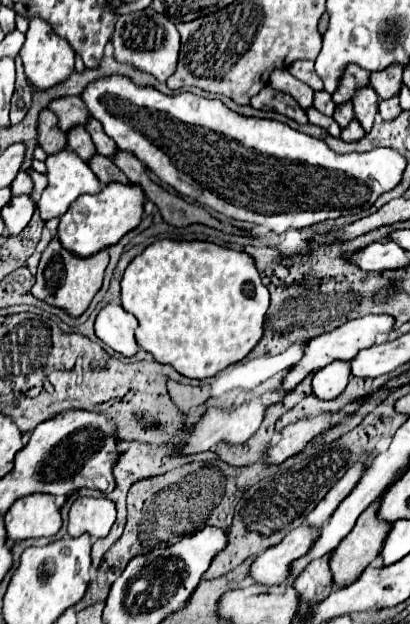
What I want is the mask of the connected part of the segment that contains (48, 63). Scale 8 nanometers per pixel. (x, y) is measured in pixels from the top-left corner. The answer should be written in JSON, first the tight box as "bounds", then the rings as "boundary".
{"bounds":[20,18,74,90],"boundary":[[[42,18],[30,20],[30,28],[26,32],[26,42],[20,50],[20,58],[24,64],[26,80],[36,90],[48,90],[52,86],[58,86],[58,84],[66,82],[70,78],[70,74],[74,72],[72,48],[62,38],[56,38],[56,34],[52,34],[52,30],[48,30],[48,24]]]}

